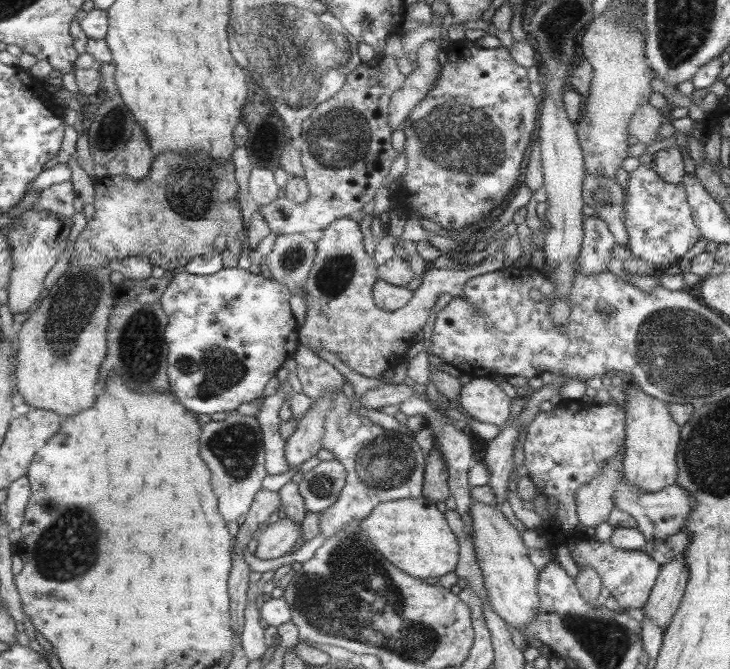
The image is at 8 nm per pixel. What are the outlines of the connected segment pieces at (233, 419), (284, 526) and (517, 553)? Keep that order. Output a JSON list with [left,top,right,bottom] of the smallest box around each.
[[199,411,266,522],[253,517,300,560],[469,500,540,629]]

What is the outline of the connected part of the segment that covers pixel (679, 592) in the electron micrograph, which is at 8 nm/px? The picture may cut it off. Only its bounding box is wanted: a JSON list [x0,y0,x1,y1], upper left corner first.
[641,553,689,632]

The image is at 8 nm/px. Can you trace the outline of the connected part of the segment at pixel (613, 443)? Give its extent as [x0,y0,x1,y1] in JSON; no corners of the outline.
[523,402,624,530]

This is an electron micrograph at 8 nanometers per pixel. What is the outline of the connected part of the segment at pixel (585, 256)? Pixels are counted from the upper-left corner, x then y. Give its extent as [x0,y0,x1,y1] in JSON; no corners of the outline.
[577,215,613,276]

